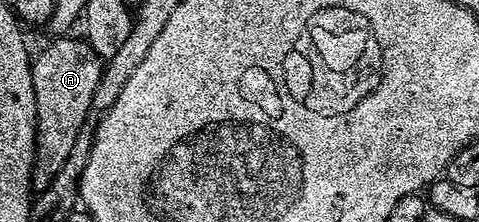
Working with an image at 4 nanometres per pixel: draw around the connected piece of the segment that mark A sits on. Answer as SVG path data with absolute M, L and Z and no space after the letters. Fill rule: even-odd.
M52 38L52 43L39 56L34 56L31 65L31 84L37 105L35 160L31 174L31 189L35 193L44 191L49 181L61 173L65 161L69 161L69 149L77 145L77 137L88 126L87 115L92 114L93 93L97 93L105 66L86 38L69 38Z

